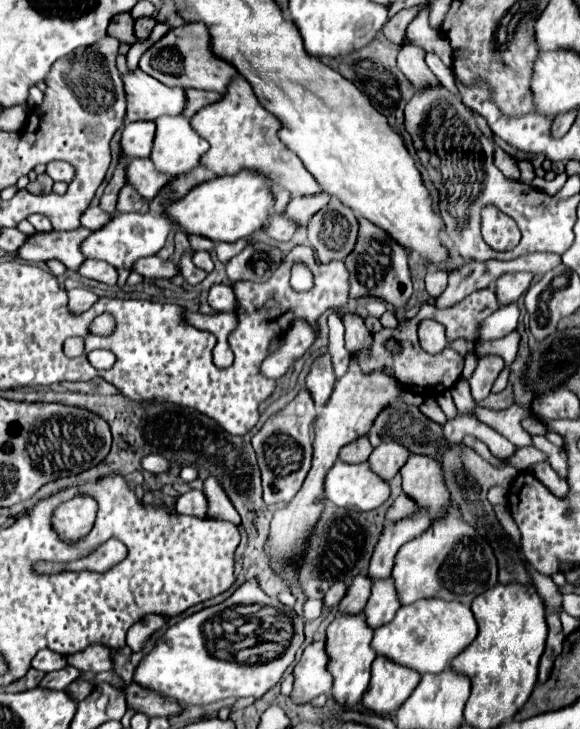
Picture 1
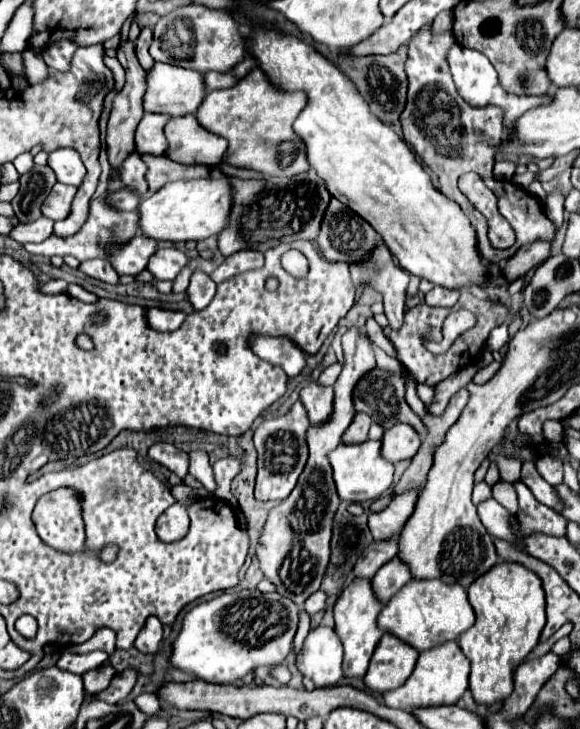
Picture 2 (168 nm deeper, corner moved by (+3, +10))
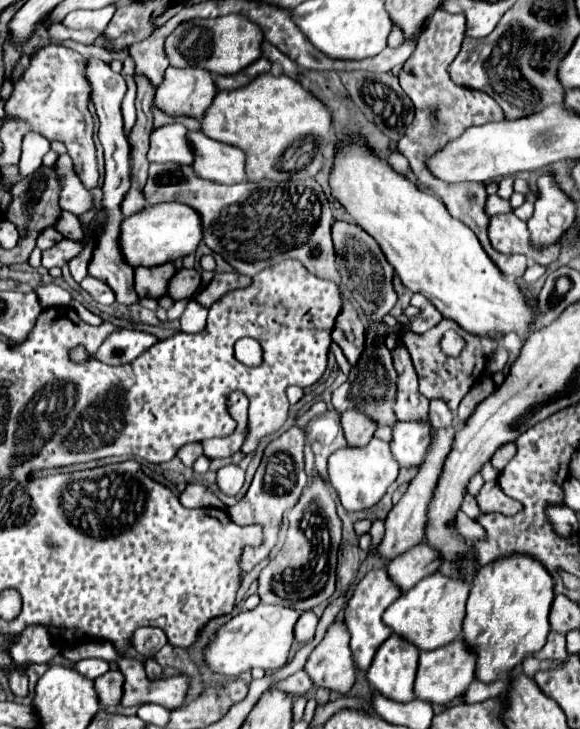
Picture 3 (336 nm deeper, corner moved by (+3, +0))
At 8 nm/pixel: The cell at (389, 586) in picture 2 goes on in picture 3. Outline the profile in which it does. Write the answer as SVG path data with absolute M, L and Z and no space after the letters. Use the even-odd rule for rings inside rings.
M423 540L409 552L393 558L393 562L387 564L387 572L391 580L405 592L425 576L437 572L439 566L441 566L441 554Z

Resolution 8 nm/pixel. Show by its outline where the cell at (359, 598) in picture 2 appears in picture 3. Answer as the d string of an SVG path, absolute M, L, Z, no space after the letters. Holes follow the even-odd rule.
M383 566L383 568L367 572L365 578L357 584L353 596L349 598L347 608L345 608L345 622L351 632L351 652L353 652L353 658L355 658L355 664L359 670L367 670L371 666L371 660L373 660L377 648L393 634L391 628L383 624L381 616L387 610L387 606L393 604L399 596L401 596L401 590L391 582L387 568Z

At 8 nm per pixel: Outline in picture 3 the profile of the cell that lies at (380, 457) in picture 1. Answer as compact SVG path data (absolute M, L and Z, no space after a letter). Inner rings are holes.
M397 422L393 426L391 452L399 466L421 466L431 442L429 430L429 422Z

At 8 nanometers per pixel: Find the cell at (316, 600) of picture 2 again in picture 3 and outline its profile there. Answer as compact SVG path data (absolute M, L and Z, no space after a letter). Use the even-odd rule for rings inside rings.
M305 610L305 612L299 616L297 624L295 624L295 642L305 644L307 640L313 640L317 622L319 622L319 618L317 618L311 610Z

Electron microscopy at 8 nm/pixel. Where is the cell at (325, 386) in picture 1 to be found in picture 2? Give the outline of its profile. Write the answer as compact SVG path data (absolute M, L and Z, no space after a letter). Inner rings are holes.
M311 380L301 388L301 402L307 408L311 424L325 422L333 410L333 386L323 386L317 380Z

